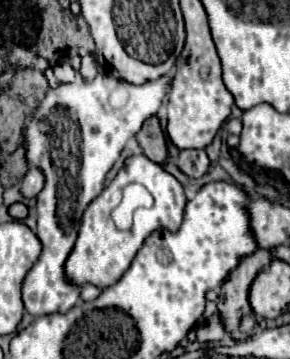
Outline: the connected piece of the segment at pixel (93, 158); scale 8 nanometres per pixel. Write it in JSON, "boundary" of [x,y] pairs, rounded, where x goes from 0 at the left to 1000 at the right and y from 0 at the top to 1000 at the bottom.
{"boundary":[[[338,206],[317,228],[241,228],[172,245],[138,295],[76,351],[90,451],[152,479],[152,524],[131,540],[131,663],[145,674],[138,724],[90,763],[76,836],[90,864],[131,886],[186,869],[234,869],[276,808],[221,769],[221,724],[248,696],[290,579],[352,535],[359,496],[407,446],[441,384],[462,379],[503,329],[531,323],[566,279],[579,212],[510,234],[441,234],[372,206]]]}

